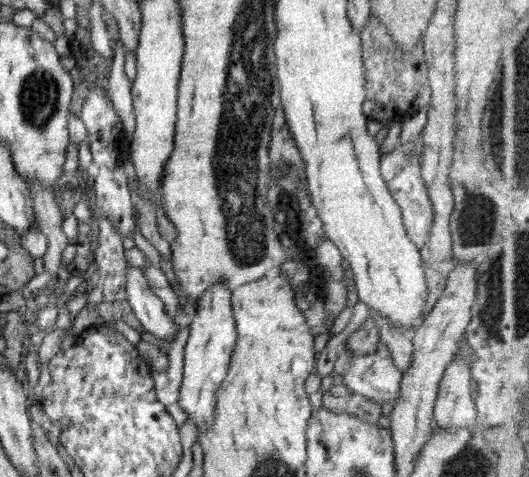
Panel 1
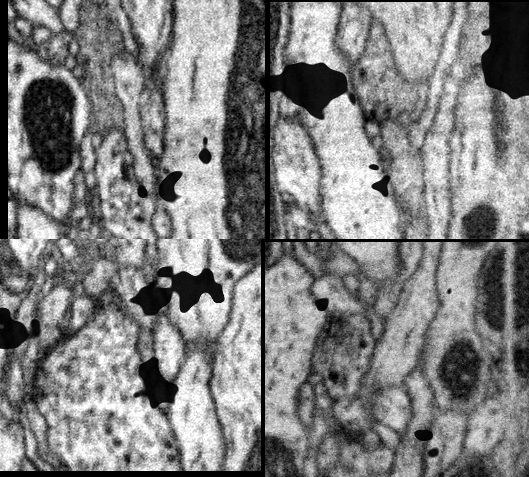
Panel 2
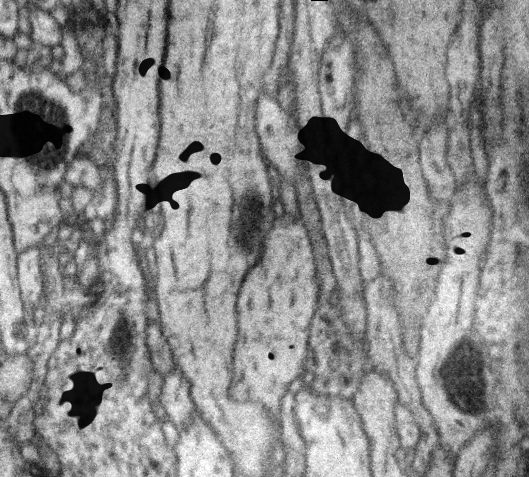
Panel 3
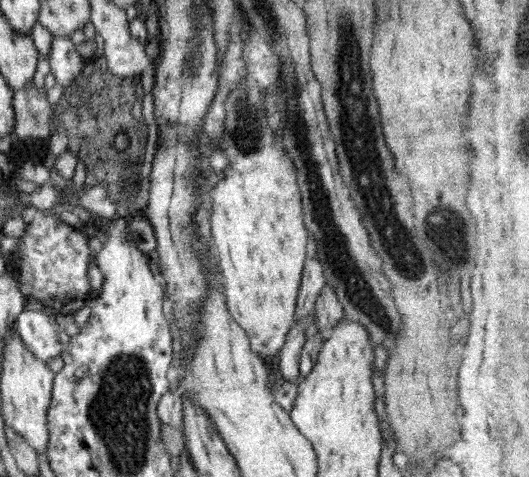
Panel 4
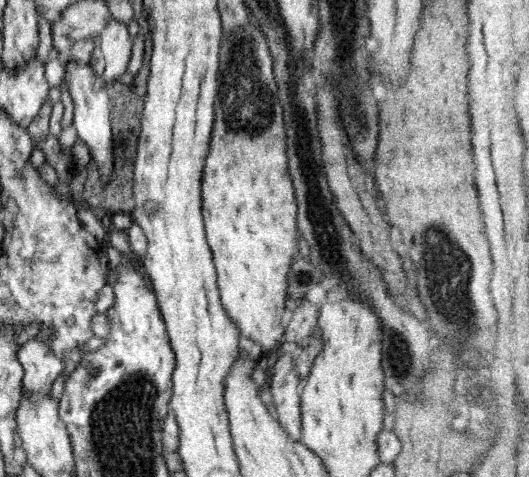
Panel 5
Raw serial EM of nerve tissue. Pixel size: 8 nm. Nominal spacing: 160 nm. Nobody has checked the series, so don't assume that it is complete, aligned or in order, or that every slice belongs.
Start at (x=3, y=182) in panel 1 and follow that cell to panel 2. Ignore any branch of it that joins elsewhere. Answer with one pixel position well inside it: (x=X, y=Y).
(x=37, y=235)

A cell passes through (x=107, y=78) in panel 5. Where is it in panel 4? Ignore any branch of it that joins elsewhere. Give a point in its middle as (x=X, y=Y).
(x=124, y=57)

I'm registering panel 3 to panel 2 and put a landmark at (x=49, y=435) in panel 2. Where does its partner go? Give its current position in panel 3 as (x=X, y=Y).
(x=53, y=442)

